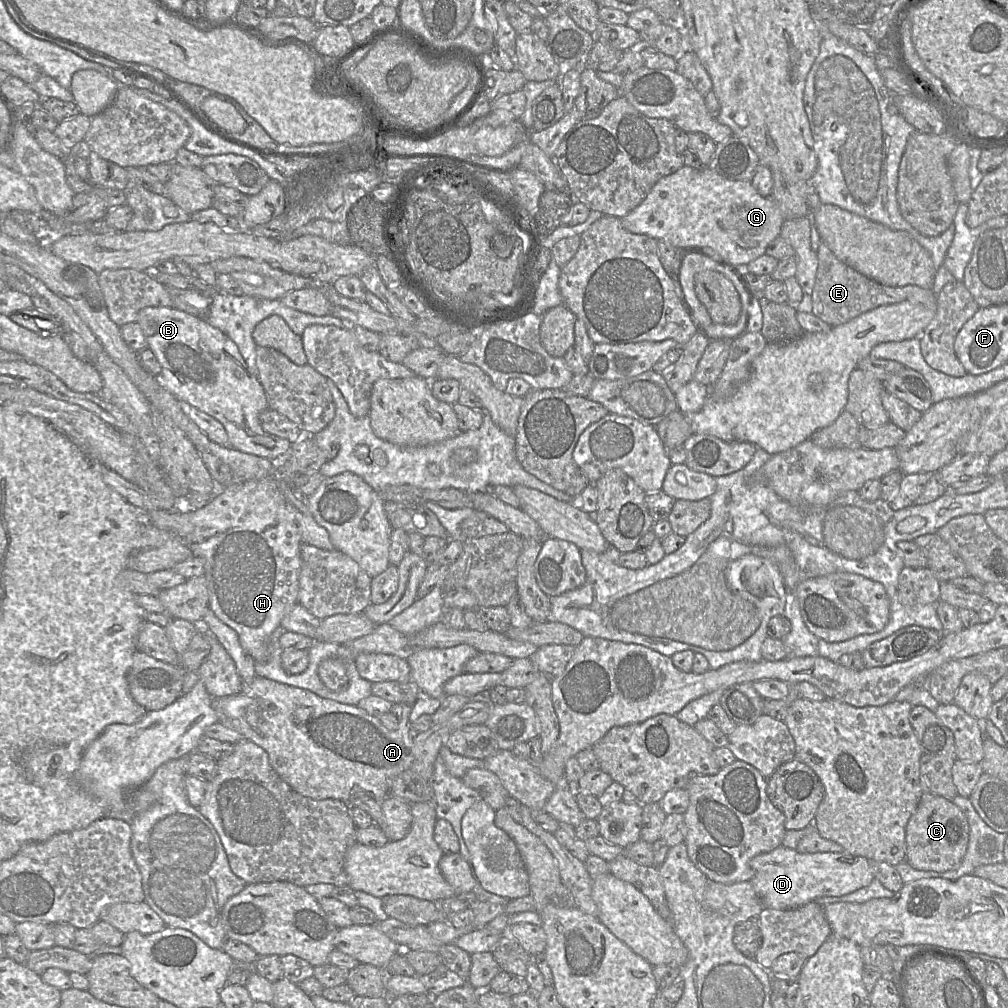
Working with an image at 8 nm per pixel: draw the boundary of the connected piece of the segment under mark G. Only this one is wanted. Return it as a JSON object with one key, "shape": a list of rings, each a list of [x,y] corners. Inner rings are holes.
{"shape":[[[687,165],[662,177],[640,205],[621,218],[622,226],[631,233],[668,241],[673,246],[682,248],[682,252],[688,249],[706,250],[726,263],[741,268],[766,253],[770,242],[780,236],[784,221],[773,198],[760,195],[751,181],[730,180],[710,167],[694,168]]]}

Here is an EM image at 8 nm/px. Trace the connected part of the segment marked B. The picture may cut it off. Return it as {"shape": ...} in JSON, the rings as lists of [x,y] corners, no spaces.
{"shape":[[[145,307],[139,311],[136,321],[141,326],[148,347],[153,351],[162,367],[158,377],[171,394],[179,401],[186,401],[220,421],[234,449],[270,461],[281,461],[288,455],[292,444],[287,439],[264,431],[260,424],[260,414],[268,409],[267,396],[258,376],[249,371],[233,340],[204,319],[174,307]]]}

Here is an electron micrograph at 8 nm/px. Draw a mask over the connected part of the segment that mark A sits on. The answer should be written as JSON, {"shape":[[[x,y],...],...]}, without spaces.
{"shape":[[[256,676],[250,682],[243,682],[242,690],[237,694],[223,697],[212,697],[211,705],[217,714],[218,722],[230,729],[237,731],[243,736],[244,739],[252,741],[256,745],[263,748],[268,754],[271,767],[277,772],[283,781],[285,781],[295,792],[299,793],[300,795],[315,800],[334,799],[342,802],[347,802],[356,797],[369,797],[378,802],[382,802],[389,796],[390,787],[393,780],[401,773],[410,770],[414,761],[414,737],[413,734],[410,734],[411,724],[409,722],[409,716],[411,712],[411,706],[416,702],[420,690],[417,684],[411,678],[407,681],[401,682],[401,687],[404,693],[403,703],[407,705],[405,706],[397,730],[387,729],[381,723],[378,717],[369,714],[367,711],[358,707],[357,705],[348,705],[330,699],[324,699],[310,690],[290,686],[258,676]]]}

